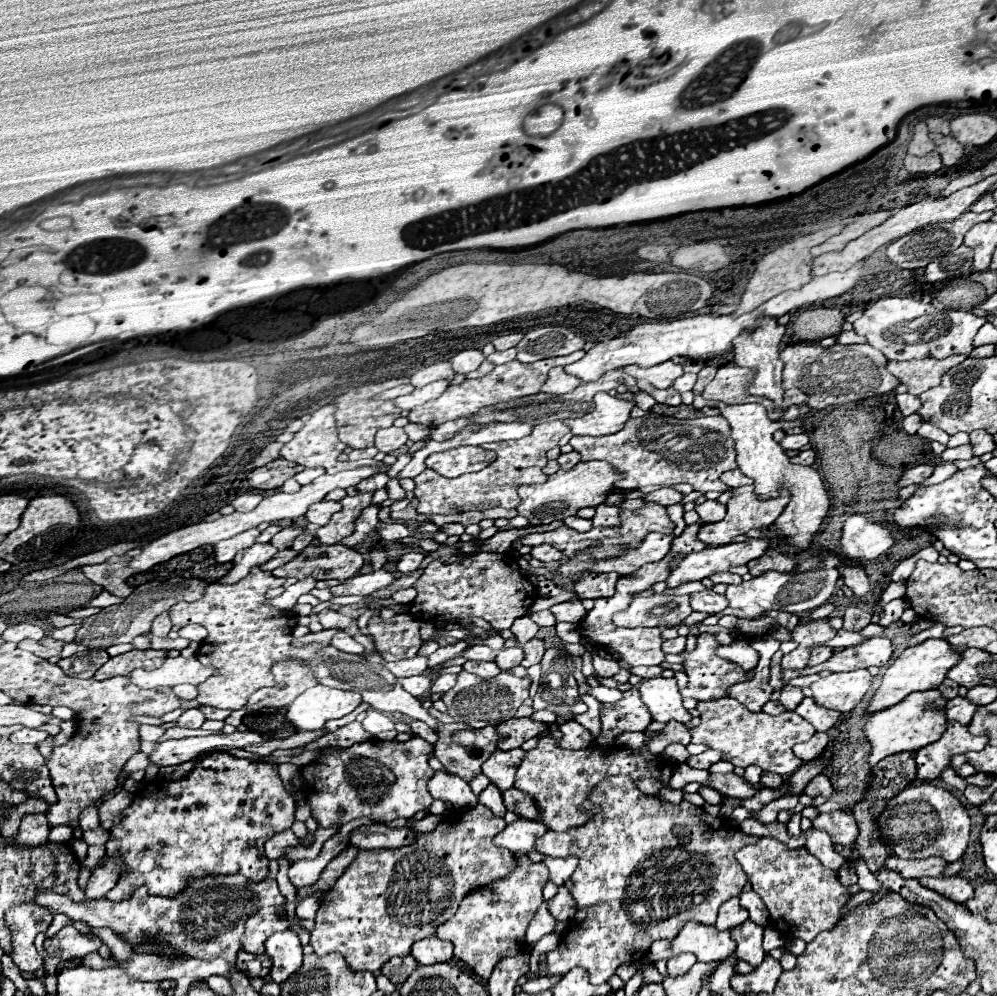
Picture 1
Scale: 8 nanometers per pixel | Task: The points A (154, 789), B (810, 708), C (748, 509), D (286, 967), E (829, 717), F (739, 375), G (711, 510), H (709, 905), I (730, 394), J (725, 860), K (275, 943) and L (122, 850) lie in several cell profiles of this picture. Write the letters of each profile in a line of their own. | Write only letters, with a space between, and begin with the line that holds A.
A L
B E
C
D K
F I
G
H J

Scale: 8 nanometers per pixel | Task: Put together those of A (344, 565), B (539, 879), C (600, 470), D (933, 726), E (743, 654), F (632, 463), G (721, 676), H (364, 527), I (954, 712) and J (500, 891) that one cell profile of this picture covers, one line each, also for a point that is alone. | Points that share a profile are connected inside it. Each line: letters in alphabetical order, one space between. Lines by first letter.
A
B J
C
D
E
F
G
H
I

